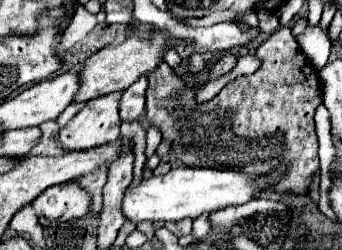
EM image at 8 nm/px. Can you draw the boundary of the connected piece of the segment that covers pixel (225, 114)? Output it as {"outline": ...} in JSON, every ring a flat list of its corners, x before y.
{"outline":[[281,27,275,31,259,49,257,55,263,59,263,65,245,77,237,77,231,81,215,99,199,105,195,101,195,87,183,83,183,77,177,77,173,69,161,61,155,71,147,73,147,119,151,125,157,125,163,131,163,139,169,139,171,155,185,165,191,167,211,167,211,169,229,169,241,171,245,175,257,177,269,173,275,165,285,163,287,175,279,179,279,183,269,189,275,193,293,193,305,195,309,193,315,171,319,169,317,157,317,133,315,133,315,109,323,103,323,85,319,79,319,71,311,65,311,61,301,51,295,41,291,29]]}

